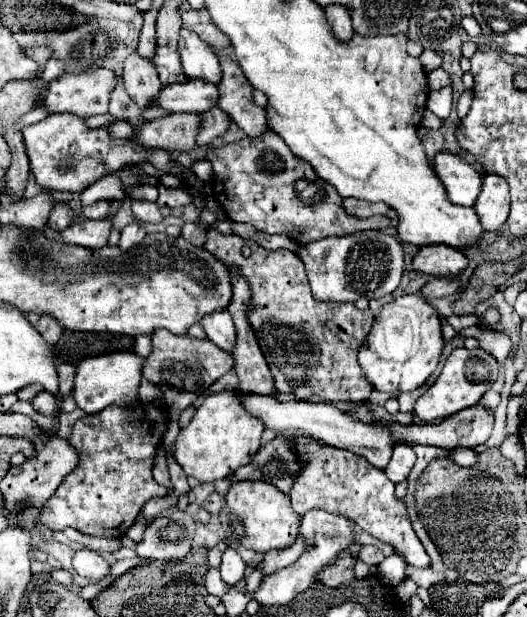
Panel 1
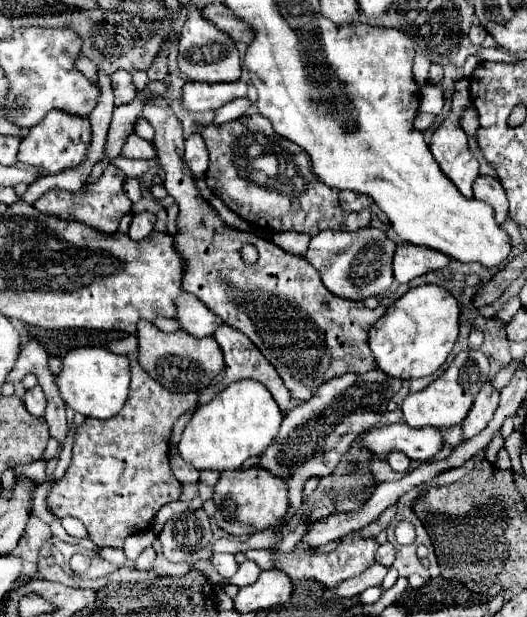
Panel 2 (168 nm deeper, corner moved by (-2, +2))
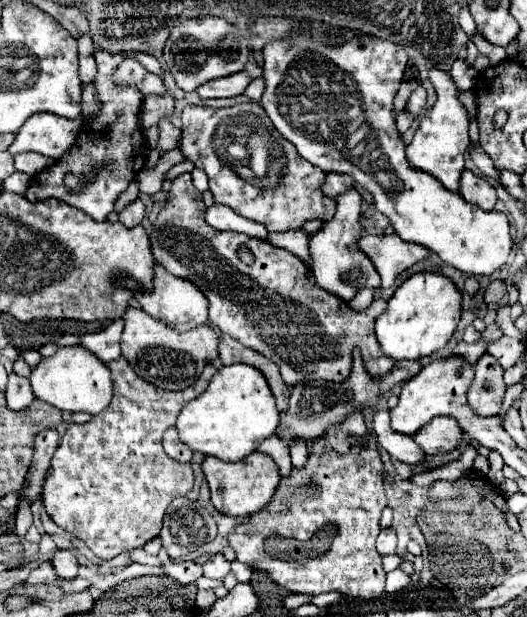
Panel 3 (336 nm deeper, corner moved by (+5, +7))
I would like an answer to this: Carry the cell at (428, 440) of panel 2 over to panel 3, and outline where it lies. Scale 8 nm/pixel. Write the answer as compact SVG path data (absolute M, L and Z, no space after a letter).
M434 417L434 421L426 423L412 439L426 455L436 455L456 449L462 439L462 429L452 417Z

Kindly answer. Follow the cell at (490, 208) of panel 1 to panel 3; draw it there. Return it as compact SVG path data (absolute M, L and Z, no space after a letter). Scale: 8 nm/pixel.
M464 171L462 179L460 179L460 195L472 203L482 207L484 211L492 211L498 197L496 197L496 189L482 177L474 175L472 171Z

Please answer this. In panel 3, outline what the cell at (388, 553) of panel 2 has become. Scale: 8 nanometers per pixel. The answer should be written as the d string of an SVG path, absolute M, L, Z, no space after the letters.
M392 527L388 529L382 529L378 539L376 539L376 551L380 555L390 555L390 553L396 553L396 533Z

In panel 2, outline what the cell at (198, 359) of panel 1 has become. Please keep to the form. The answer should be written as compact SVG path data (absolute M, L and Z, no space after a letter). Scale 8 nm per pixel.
M141 320L137 324L137 342L139 342L139 364L155 380L161 382L169 392L197 392L213 382L215 376L223 372L223 354L219 344L207 338L193 338L187 332L161 332L151 322Z

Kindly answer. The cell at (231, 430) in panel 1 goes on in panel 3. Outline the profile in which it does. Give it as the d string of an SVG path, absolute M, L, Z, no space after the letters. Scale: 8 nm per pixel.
M230 365L230 367L222 367L210 381L208 389L192 399L178 415L176 421L176 431L178 437L184 445L190 447L190 451L194 453L202 453L204 457L218 457L222 461L240 461L246 455L250 455L252 451L258 449L258 445L270 437L274 433L278 425L278 409L274 403L274 395L266 383L266 379L262 377L262 373L250 365Z

